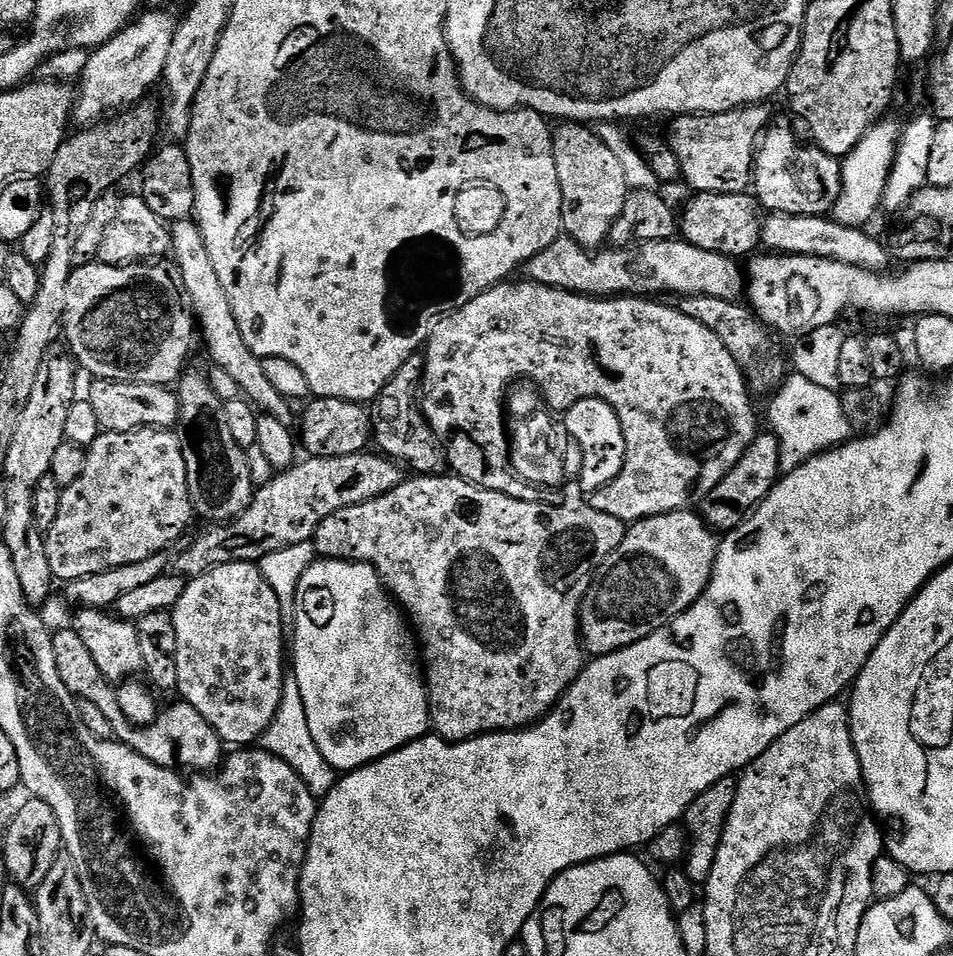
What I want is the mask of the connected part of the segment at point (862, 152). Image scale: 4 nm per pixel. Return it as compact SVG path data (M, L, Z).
M889 118L881 119L872 125L840 165L840 196L836 200L834 219L839 224L851 228L864 228L867 220L879 211L884 198L884 186L888 181L888 171L896 157L896 142L900 139L901 125Z

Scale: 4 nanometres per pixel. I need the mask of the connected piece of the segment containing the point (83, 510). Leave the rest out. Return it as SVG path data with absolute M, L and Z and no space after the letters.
M146 428L130 430L129 432L106 432L101 431L100 437L86 449L88 457L82 474L69 488L62 491L62 506L58 506L58 519L54 526L44 537L46 542L46 558L50 558L50 570L57 581L67 582L74 578L82 578L86 574L102 574L102 570L110 570L114 566L130 566L130 562L142 562L142 558L150 558L159 552L167 553L168 547L183 534L188 528L188 523L194 520L192 503L190 502L190 490L186 478L186 462L182 459L180 439L175 431L167 428Z

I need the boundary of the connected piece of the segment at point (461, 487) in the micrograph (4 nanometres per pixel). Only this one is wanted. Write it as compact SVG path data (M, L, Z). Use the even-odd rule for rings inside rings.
M416 474L405 478L397 488L370 502L358 502L358 506L346 506L346 510L330 514L330 518L326 518L318 526L314 543L317 557L356 560L359 564L371 564L376 569L392 599L406 613L418 637L418 644L422 649L422 664L426 669L431 727L435 735L444 740L459 742L483 736L486 732L514 732L518 728L526 728L537 720L544 719L567 693L568 687L584 671L586 663L586 649L580 638L580 605L596 577L596 569L604 563L604 559L614 554L614 550L618 550L625 531L625 521L610 518L610 514L602 514L602 510L594 510L588 502L584 502L584 510L566 510L566 502L518 502L514 498L506 498L506 494L501 492L474 486L455 474Z

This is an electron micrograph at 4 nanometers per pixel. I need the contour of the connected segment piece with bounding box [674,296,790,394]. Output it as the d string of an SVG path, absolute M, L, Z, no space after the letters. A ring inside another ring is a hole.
M681 296L675 301L674 307L686 314L686 318L702 322L702 326L706 326L706 330L710 330L718 338L718 342L726 346L726 350L730 350L734 362L738 362L738 366L746 374L749 385L757 393L760 391L772 394L784 383L790 372L789 365L785 357L784 360L780 357L780 352L772 341L773 333L764 327L764 323L758 319L751 307L740 302L705 296Z

